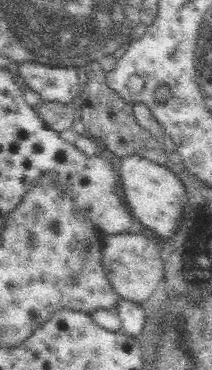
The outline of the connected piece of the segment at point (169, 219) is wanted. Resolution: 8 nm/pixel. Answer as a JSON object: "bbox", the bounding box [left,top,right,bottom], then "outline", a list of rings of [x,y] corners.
{"bbox":[120,152,185,237],"outline":[[[138,152],[120,156],[120,178],[128,207],[134,217],[160,237],[170,236],[185,202],[182,181],[166,165],[156,164]]]}

